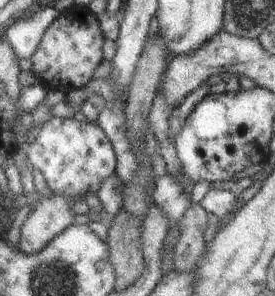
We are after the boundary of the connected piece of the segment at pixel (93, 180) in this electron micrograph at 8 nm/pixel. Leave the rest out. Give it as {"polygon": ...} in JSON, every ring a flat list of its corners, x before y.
{"polygon":[[27,112,16,121,16,128,22,137,18,138,16,143,33,168,44,174,52,192,71,197,79,197,86,191,94,191,97,194,101,182,117,169,117,156,106,133,98,125,91,125,81,117,54,117,42,127,36,142,30,144,23,137,33,120,32,114]]}

